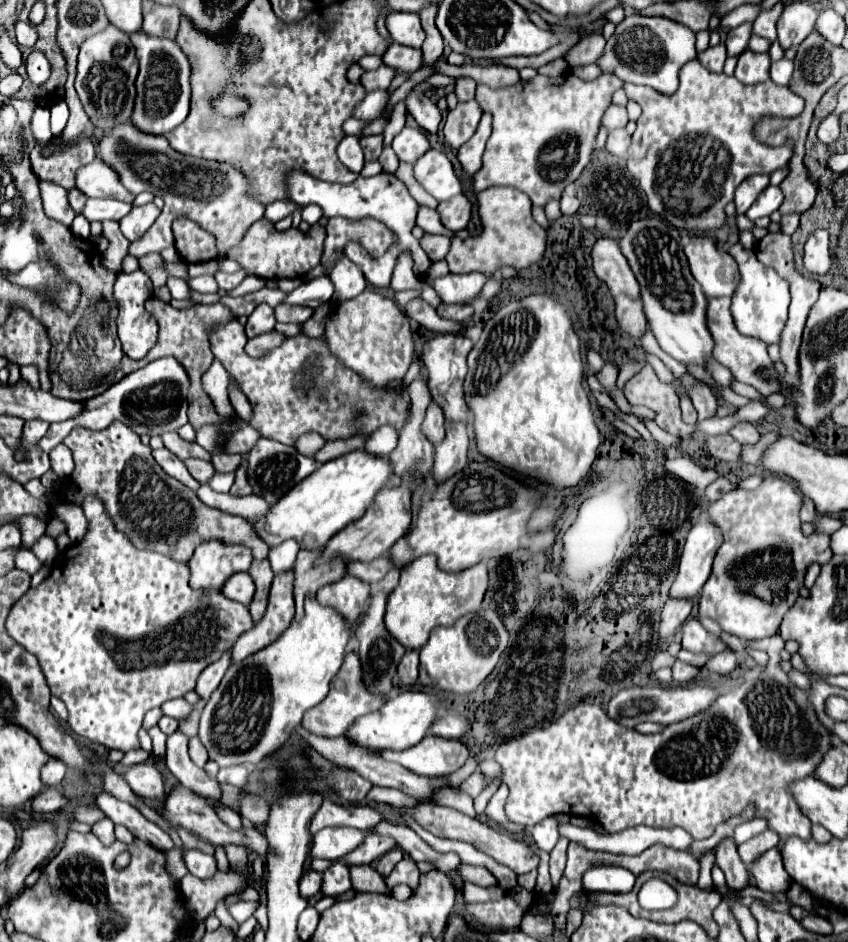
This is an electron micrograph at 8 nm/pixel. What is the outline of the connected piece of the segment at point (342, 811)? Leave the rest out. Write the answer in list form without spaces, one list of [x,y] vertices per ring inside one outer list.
[[[324,800],[316,818],[310,824],[310,834],[314,836],[318,830],[326,826],[352,826],[358,830],[366,830],[382,820],[384,820],[382,814],[370,806],[362,806],[362,804],[342,806],[332,800]]]

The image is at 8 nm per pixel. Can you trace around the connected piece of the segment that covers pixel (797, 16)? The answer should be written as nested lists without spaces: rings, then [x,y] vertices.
[[[788,2],[778,20],[778,42],[786,50],[798,46],[816,24],[816,8],[810,2]]]

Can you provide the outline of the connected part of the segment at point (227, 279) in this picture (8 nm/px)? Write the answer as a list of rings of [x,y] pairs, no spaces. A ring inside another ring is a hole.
[[[238,270],[238,272],[234,272],[234,274],[226,274],[226,272],[218,272],[214,278],[216,278],[216,282],[218,282],[218,286],[222,288],[222,290],[226,290],[226,292],[230,292],[232,288],[236,288],[244,278],[248,276],[248,272],[244,272],[244,270]]]

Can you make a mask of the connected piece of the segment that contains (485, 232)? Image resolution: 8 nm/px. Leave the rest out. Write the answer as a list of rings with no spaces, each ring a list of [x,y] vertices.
[[[488,188],[478,194],[478,214],[482,232],[466,240],[454,238],[446,262],[450,272],[482,272],[494,276],[502,266],[530,268],[544,258],[546,230],[538,226],[530,212],[530,198],[514,188]]]

